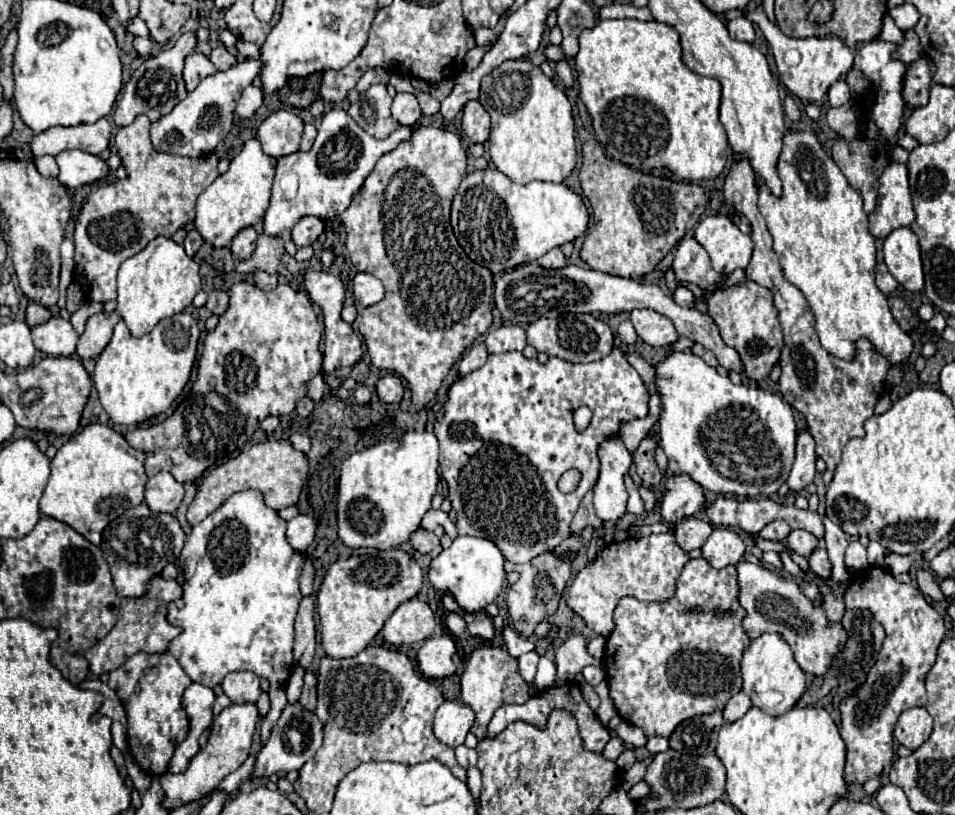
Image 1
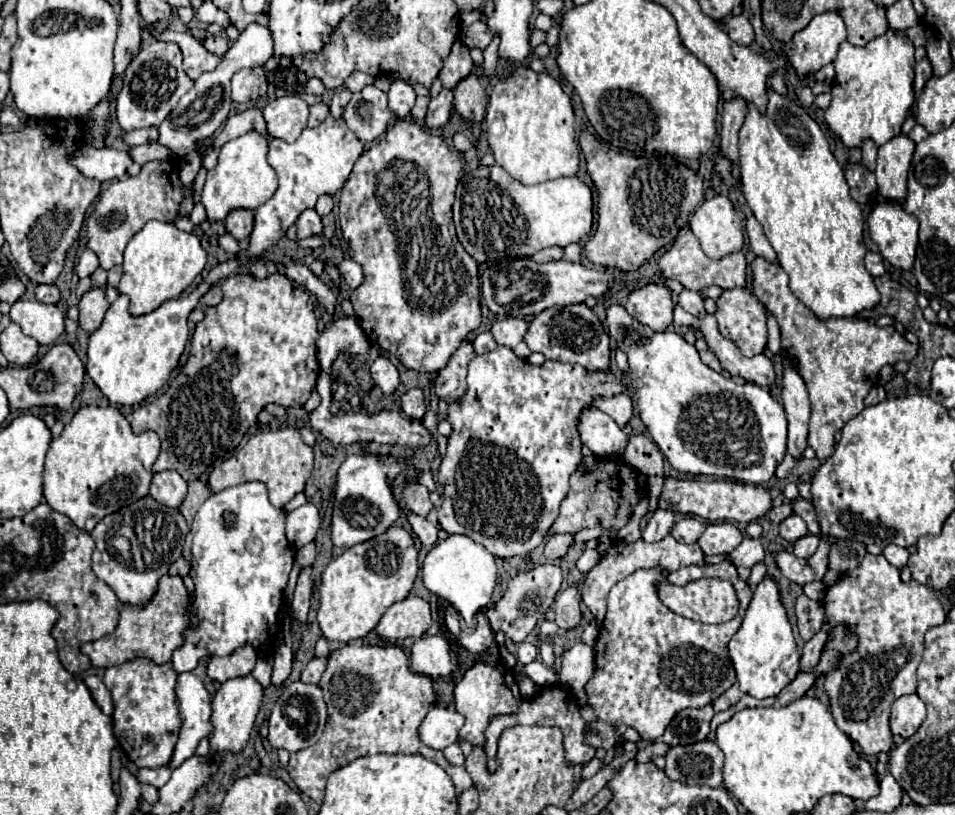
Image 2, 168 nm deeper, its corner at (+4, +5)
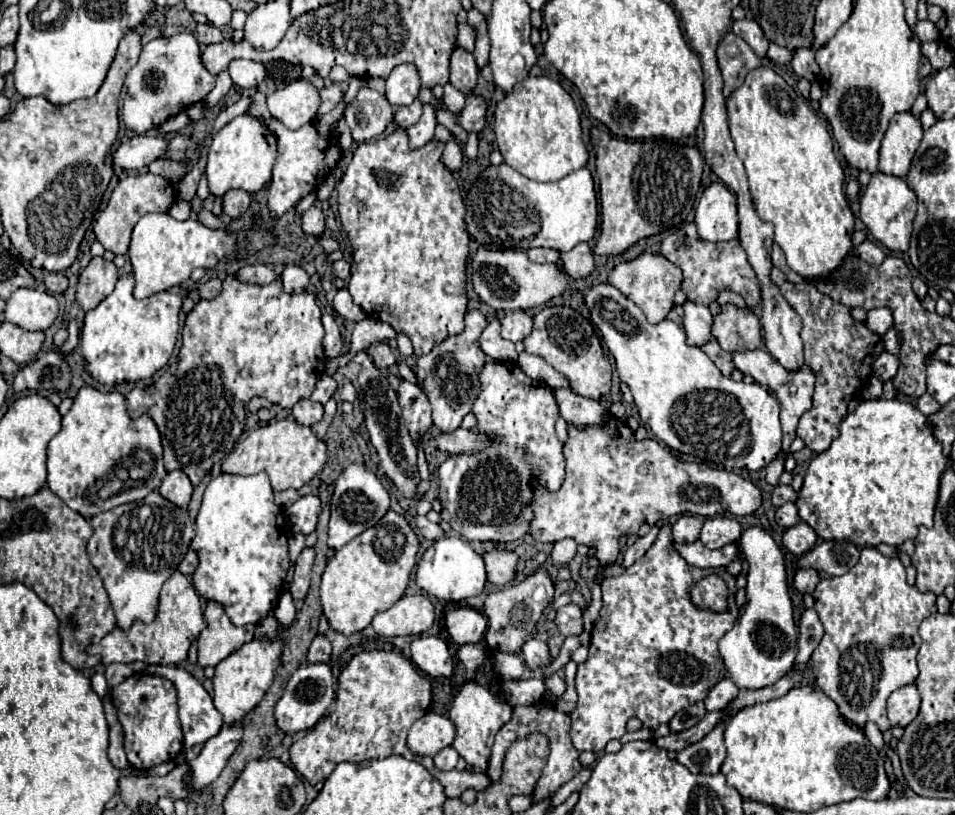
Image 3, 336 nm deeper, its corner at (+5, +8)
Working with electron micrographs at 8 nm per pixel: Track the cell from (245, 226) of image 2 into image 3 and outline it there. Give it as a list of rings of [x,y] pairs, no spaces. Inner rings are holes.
[[[229,190],[223,196],[223,212],[229,218],[241,218],[251,204],[251,196],[245,190]]]

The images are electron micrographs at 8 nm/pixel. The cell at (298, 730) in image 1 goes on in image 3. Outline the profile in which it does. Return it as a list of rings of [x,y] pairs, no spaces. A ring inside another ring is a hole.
[[[305,664],[301,666],[287,682],[287,688],[281,700],[275,706],[275,720],[277,728],[285,734],[295,734],[307,728],[313,728],[319,718],[323,718],[333,702],[333,676],[327,664]]]

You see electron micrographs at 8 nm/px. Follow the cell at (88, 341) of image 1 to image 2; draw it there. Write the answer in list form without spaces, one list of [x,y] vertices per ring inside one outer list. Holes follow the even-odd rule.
[[[106,285],[106,287],[92,287],[90,291],[86,291],[82,297],[80,297],[80,303],[78,303],[78,309],[80,309],[80,327],[86,331],[86,333],[92,333],[100,327],[102,319],[104,319],[104,313],[106,309],[110,307],[112,301],[116,301],[118,297],[118,289],[112,287],[112,285]]]

